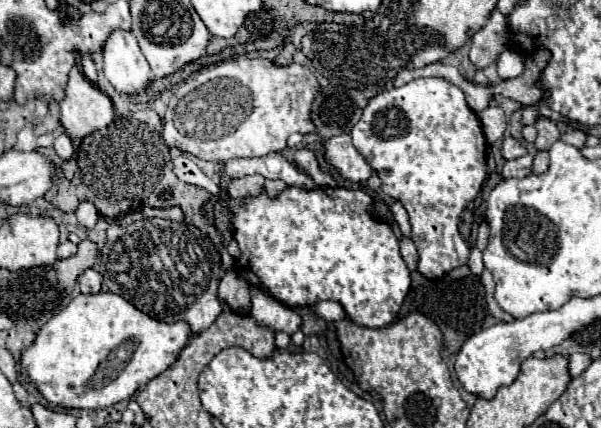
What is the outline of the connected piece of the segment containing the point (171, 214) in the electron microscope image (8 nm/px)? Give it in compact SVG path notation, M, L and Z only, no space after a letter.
M142 207L142 215L144 217L160 217L160 219L168 219L168 221L182 221L182 211L180 207L172 207L172 209L150 209L150 207Z

